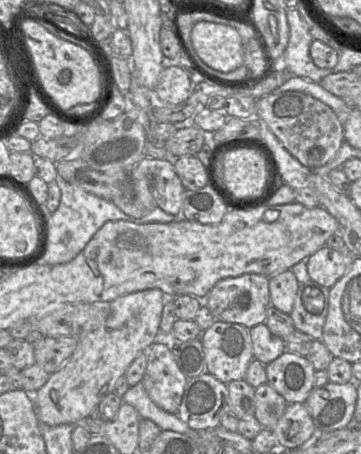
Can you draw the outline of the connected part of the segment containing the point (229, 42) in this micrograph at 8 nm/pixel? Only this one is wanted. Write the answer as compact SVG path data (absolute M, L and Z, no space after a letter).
M197 22L191 42L198 58L211 69L227 73L244 66L242 39L237 30L217 22Z

